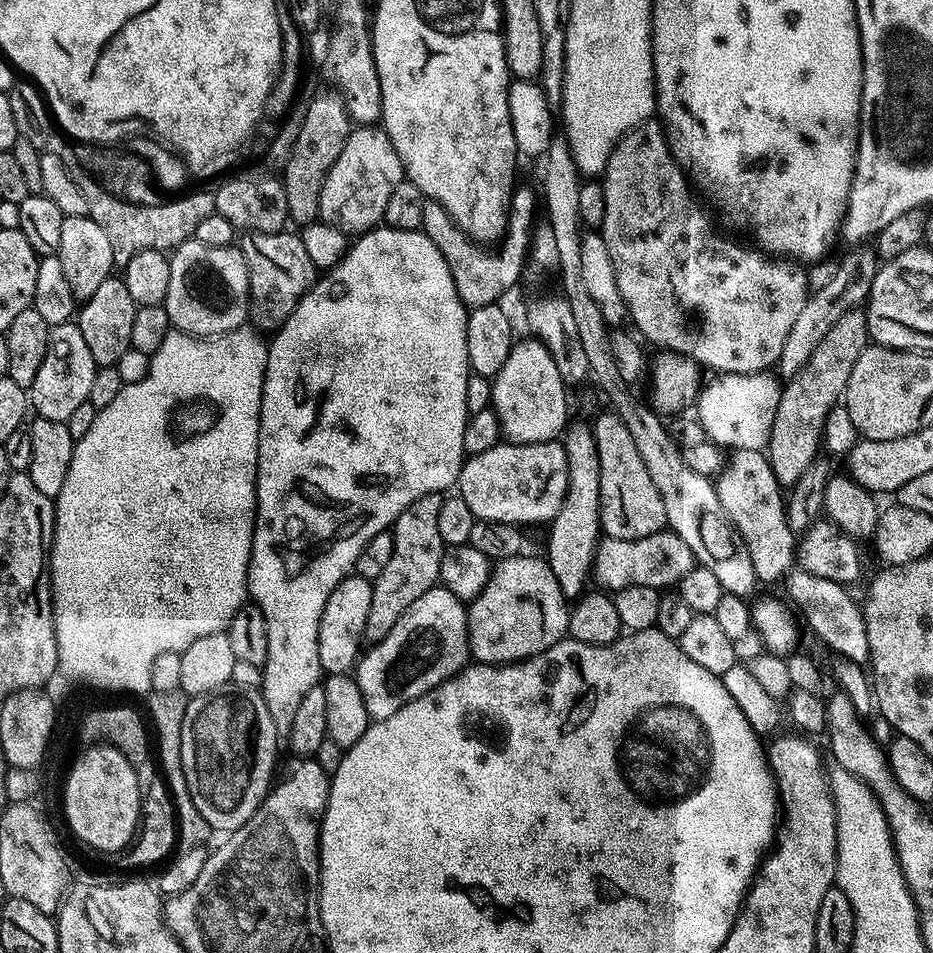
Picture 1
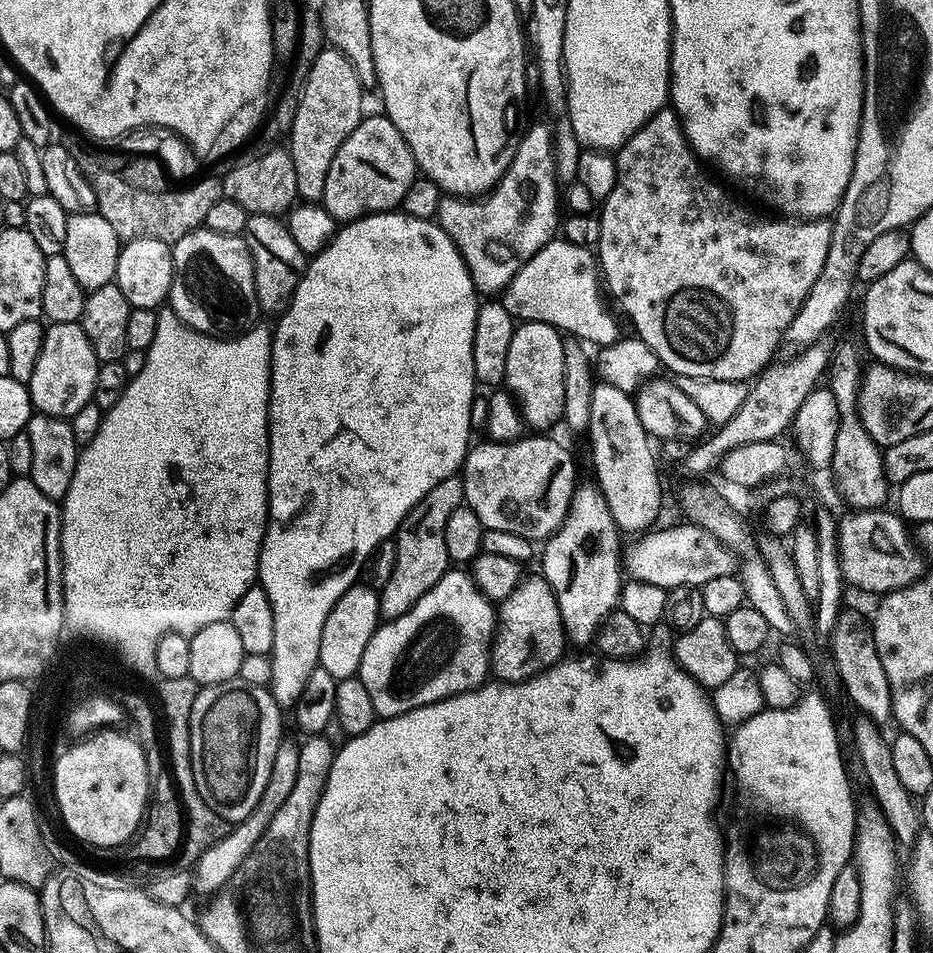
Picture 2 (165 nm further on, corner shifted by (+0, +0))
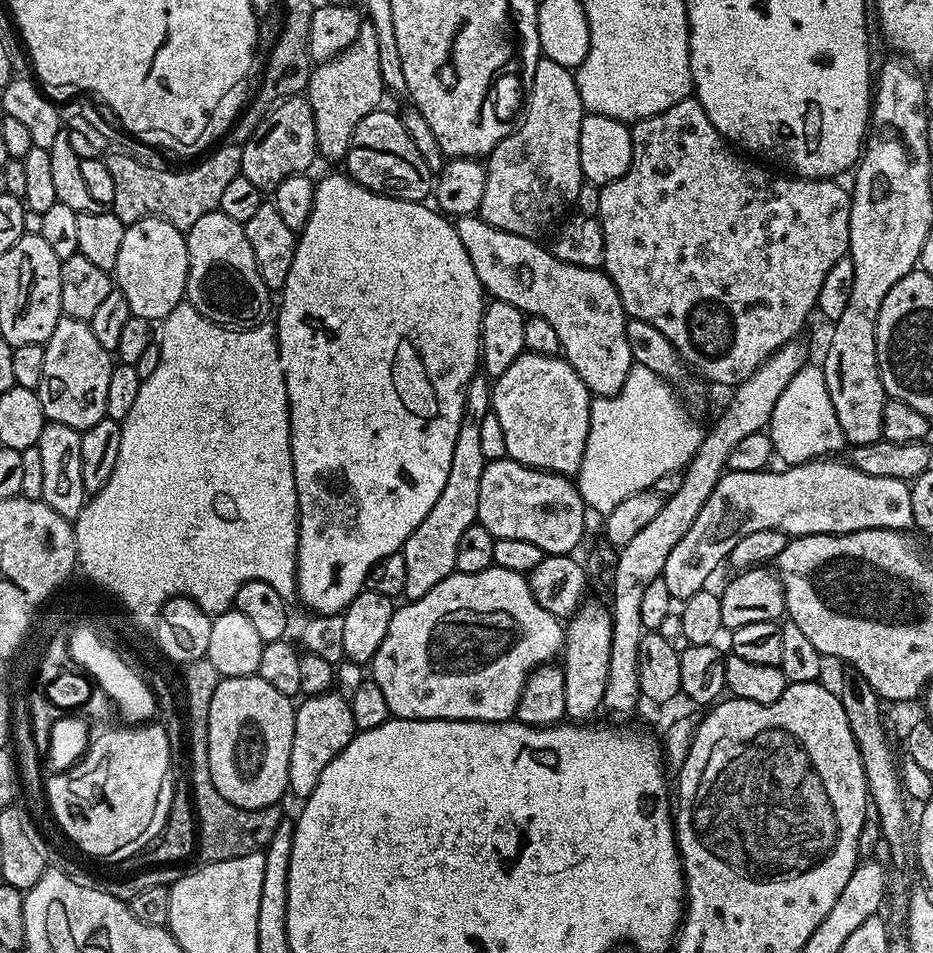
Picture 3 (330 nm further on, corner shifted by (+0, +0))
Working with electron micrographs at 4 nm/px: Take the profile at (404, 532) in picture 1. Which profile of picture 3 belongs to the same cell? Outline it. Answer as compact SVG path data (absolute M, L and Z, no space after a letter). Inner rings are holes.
M477 374L464 390L464 417L458 430L458 442L454 442L454 458L450 458L450 478L446 478L446 486L442 486L442 494L438 494L438 502L434 502L430 514L422 518L402 549L406 558L406 586L402 593L405 601L430 594L438 582L456 571L454 558L458 555L458 541L465 530L477 523L478 486L486 463L481 449L480 425L491 407L492 384L489 377Z

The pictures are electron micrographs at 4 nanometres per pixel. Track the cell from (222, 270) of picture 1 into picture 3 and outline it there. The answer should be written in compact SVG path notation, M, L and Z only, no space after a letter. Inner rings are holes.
M219 210L210 214L202 214L194 226L187 229L186 239L188 241L188 291L186 293L187 303L198 310L210 322L223 324L226 328L254 328L258 324L265 323L269 319L268 311L273 311L274 296L262 282L262 274L258 274L258 262L254 258L254 250L250 246L250 238L246 238L244 225L239 224L234 218L227 216Z

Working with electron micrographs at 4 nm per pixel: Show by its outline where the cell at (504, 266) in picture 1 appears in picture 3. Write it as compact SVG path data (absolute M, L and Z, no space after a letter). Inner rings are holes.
M537 60L537 64L535 61L530 68L530 91L526 96L520 129L509 131L487 157L486 194L482 196L478 213L487 224L498 230L533 238L539 237L539 232L547 224L554 223L556 219L559 221L565 215L563 212L577 203L579 188L586 182L578 162L578 130L582 130L582 118L586 113L573 69L558 66L558 62L553 60Z

